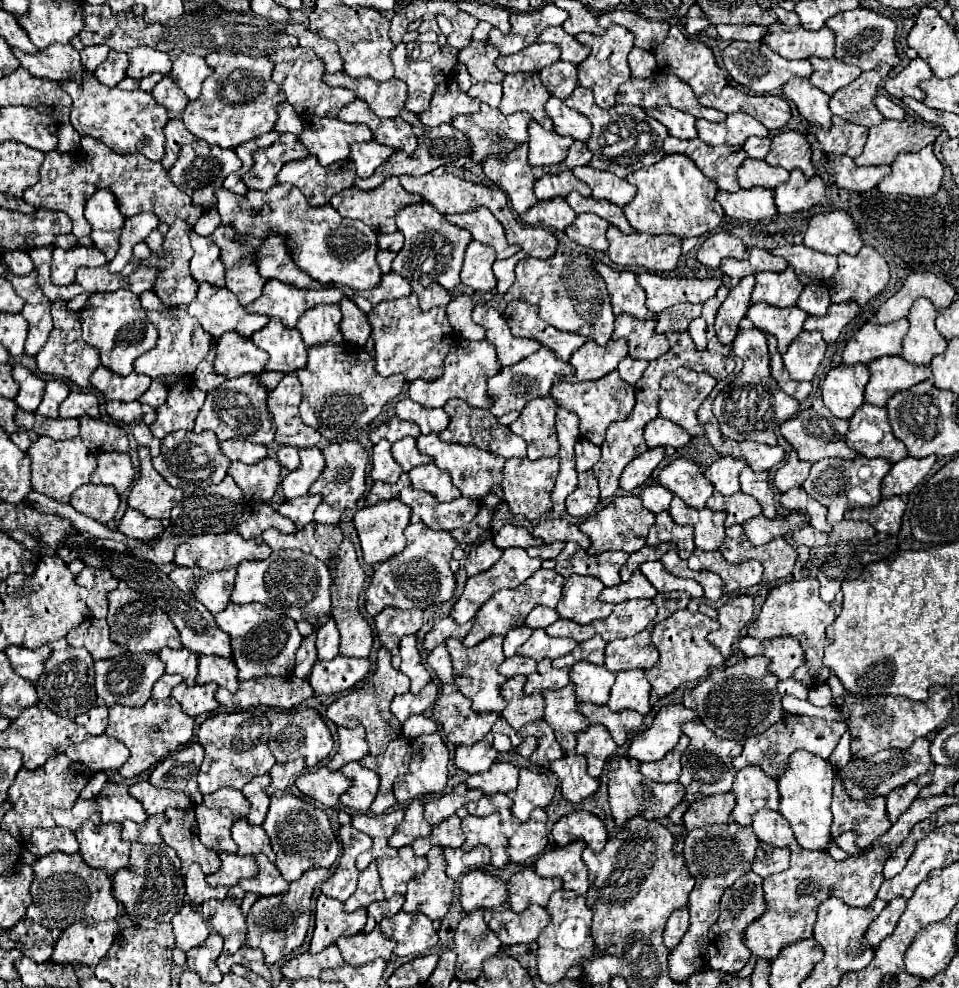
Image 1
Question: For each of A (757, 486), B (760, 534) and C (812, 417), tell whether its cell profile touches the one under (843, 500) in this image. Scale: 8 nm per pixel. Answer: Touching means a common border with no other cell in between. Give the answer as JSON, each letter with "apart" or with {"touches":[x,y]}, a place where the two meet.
{"A":"apart","B":"apart","C":{"touches":[835,457]}}

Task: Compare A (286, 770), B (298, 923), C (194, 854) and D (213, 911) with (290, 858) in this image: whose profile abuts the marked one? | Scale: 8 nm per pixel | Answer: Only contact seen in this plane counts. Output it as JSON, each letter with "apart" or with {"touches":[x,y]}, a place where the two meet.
{"A":{"touches":[278,790]},"B":{"touches":[299,877]},"C":"apart","D":"apart"}

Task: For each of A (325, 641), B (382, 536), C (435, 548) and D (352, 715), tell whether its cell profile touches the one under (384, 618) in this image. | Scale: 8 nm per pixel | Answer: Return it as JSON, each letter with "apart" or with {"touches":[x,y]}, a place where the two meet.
{"A":"apart","B":"apart","C":{"touches":[400,609]},"D":{"touches":[391,657]}}

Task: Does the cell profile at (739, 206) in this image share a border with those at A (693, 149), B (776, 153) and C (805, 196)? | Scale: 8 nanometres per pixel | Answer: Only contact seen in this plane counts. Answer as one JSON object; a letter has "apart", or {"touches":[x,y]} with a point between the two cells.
{"A":{"touches":[728,191]},"B":"apart","C":{"touches":[774,201]}}

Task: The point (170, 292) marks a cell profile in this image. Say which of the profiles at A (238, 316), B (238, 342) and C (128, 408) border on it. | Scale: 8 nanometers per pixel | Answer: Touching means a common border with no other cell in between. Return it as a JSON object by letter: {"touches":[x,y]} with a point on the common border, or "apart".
{"A":{"touches":[195,295]},"B":"apart","C":"apart"}

